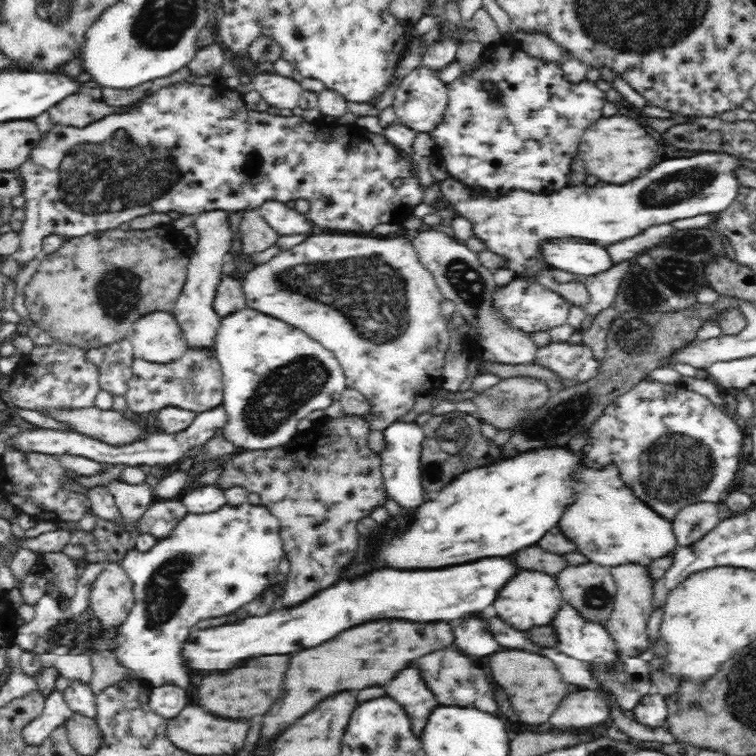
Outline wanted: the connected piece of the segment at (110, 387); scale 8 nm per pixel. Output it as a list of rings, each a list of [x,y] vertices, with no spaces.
[[[124,339],[104,348],[104,363],[99,369],[99,386],[112,395],[125,393],[131,377],[132,345]]]

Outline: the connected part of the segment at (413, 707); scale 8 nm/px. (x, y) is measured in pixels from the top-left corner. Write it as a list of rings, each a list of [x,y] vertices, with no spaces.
[[[416,666],[400,670],[386,688],[386,692],[402,704],[402,708],[412,720],[412,730],[420,736],[420,730],[424,728],[430,712],[438,706],[434,694],[426,688],[420,670]]]

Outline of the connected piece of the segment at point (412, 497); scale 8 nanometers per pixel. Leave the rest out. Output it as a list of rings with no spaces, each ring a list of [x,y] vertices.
[[[396,421],[384,430],[386,445],[382,451],[381,473],[387,495],[404,508],[405,514],[412,512],[426,499],[421,483],[421,446],[425,437],[423,428],[414,422]]]

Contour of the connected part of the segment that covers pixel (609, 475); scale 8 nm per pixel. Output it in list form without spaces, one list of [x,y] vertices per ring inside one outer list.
[[[578,466],[572,472],[572,478],[576,480],[576,486],[580,490],[576,490],[572,504],[566,506],[566,510],[562,512],[560,520],[558,520],[558,528],[560,532],[572,542],[576,544],[577,552],[585,556],[588,561],[604,567],[615,567],[619,564],[638,563],[650,564],[651,560],[658,558],[666,553],[672,553],[679,546],[671,522],[665,518],[660,518],[643,500],[636,498],[631,490],[618,476],[618,471],[613,466],[603,468],[602,470],[594,470],[594,468],[586,468],[586,466]]]

